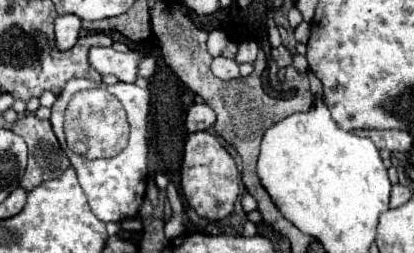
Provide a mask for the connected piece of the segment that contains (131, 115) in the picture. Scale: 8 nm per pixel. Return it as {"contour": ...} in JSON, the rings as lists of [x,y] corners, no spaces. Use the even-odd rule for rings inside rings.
{"contour":[[[71,80],[67,82],[65,90],[57,96],[57,102],[51,108],[51,124],[55,130],[55,136],[59,138],[61,148],[67,152],[73,168],[77,170],[79,176],[79,184],[87,194],[89,206],[93,210],[93,214],[103,220],[103,222],[123,222],[123,218],[135,218],[139,212],[139,206],[143,202],[145,196],[148,179],[148,131],[147,131],[147,112],[149,112],[149,90],[139,88],[135,84],[125,84],[125,82],[117,82],[114,85],[107,85],[103,82],[93,82],[91,80]],[[93,88],[101,88],[107,90],[109,94],[117,96],[117,100],[123,104],[125,112],[127,112],[127,122],[129,122],[129,144],[123,152],[119,152],[115,158],[99,158],[99,160],[89,160],[81,154],[73,154],[67,144],[65,144],[65,132],[63,132],[63,120],[65,120],[65,110],[67,104],[71,100],[71,96],[79,90],[93,90]]]}

